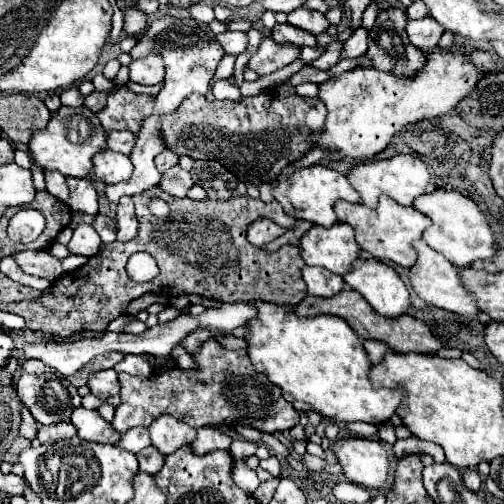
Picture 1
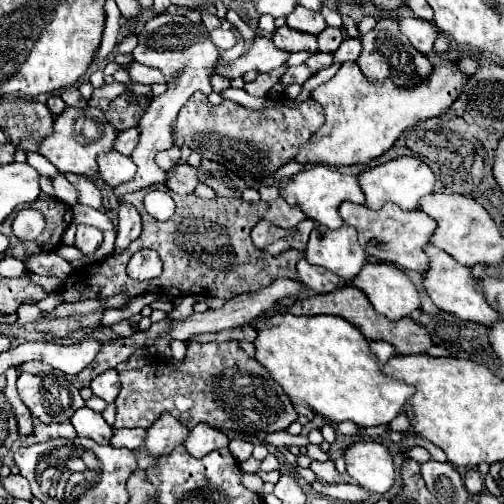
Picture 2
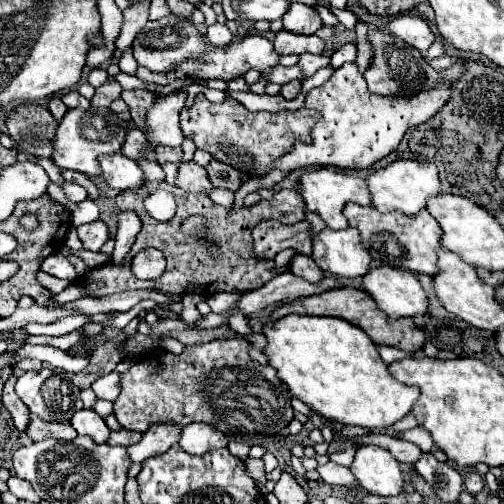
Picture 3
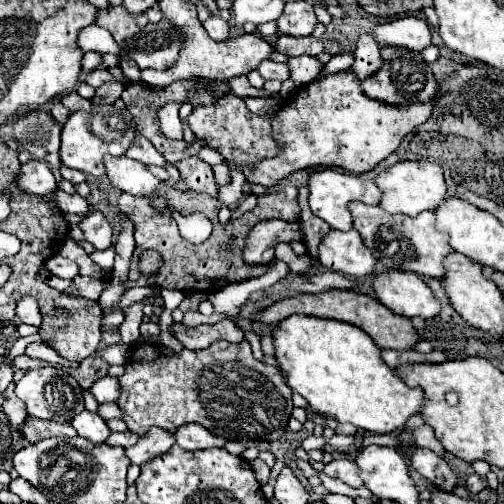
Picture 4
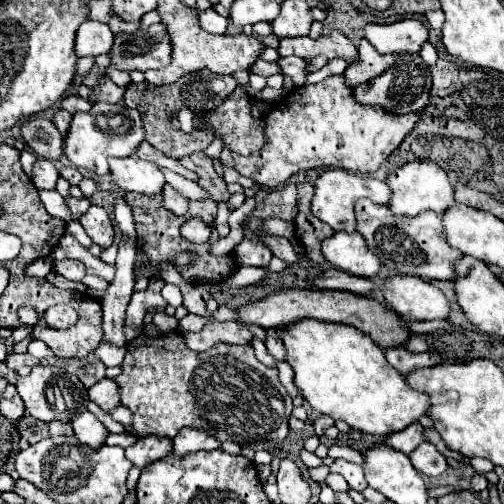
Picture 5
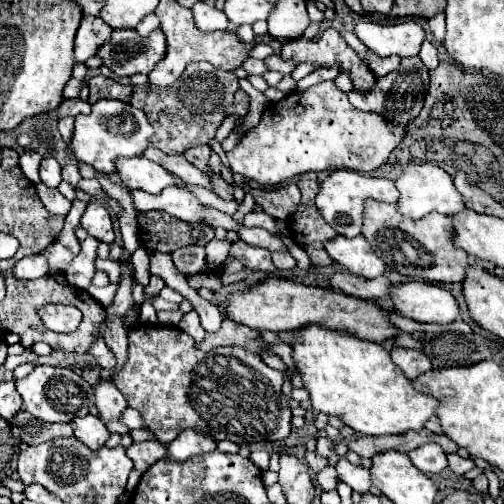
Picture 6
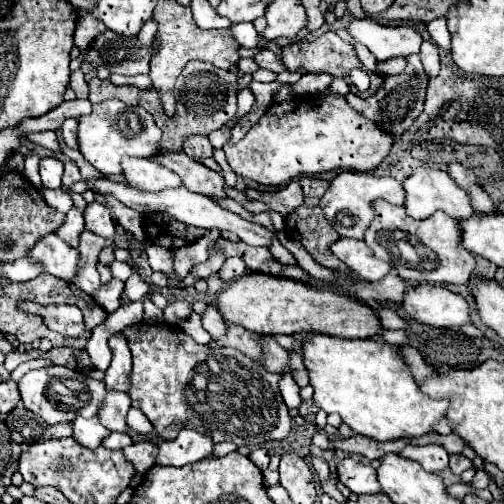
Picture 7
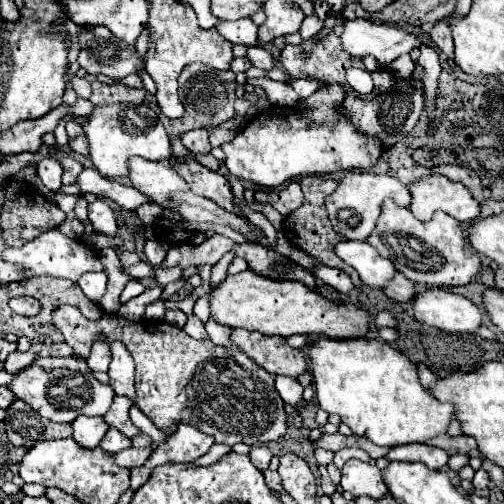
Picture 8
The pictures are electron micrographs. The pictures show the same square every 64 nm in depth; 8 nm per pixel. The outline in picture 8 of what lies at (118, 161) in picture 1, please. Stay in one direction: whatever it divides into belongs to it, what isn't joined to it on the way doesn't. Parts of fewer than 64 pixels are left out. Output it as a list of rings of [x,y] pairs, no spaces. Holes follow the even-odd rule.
[[[130,158],[128,170],[130,170],[128,178],[132,186],[144,192],[146,196],[150,196],[154,202],[158,202],[164,208],[168,208],[172,192],[188,190],[188,184],[184,184],[184,178],[178,176],[178,172],[166,162]]]

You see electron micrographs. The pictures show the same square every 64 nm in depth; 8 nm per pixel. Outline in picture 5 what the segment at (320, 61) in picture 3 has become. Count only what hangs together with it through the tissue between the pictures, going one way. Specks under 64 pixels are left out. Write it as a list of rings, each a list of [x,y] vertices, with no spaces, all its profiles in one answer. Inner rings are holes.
[[[286,56],[286,58],[278,60],[278,64],[280,64],[282,72],[294,80],[294,86],[304,86],[306,84],[308,60],[296,58],[296,56]]]

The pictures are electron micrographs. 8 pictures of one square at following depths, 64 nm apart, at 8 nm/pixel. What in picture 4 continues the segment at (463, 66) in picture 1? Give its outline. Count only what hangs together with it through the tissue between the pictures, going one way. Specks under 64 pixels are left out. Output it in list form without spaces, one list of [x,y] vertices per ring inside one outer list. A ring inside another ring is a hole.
[[[352,68],[330,74],[318,82],[310,82],[292,100],[282,104],[272,120],[274,138],[282,142],[282,152],[256,166],[246,166],[244,176],[248,182],[274,186],[292,172],[314,166],[338,166],[354,174],[368,172],[388,158],[412,128],[424,124],[432,116],[434,104],[436,98],[424,104],[410,104],[410,108],[384,104],[362,92],[360,80]]]

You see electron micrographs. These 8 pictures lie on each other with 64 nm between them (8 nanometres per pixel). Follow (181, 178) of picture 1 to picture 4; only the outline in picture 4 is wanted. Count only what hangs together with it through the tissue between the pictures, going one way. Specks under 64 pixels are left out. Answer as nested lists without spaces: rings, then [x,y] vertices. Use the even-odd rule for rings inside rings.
[[[190,156],[186,160],[176,162],[176,168],[180,170],[180,178],[186,182],[190,190],[206,192],[210,196],[218,194],[218,184],[214,180],[210,164],[202,162],[198,156]]]

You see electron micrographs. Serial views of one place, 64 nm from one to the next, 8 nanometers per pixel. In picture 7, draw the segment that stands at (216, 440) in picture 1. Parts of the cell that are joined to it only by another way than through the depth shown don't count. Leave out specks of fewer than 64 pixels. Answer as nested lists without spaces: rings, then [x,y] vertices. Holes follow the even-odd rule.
[[[182,428],[176,440],[164,440],[158,446],[158,464],[170,466],[184,466],[190,462],[198,462],[212,454],[214,442],[196,430]]]

